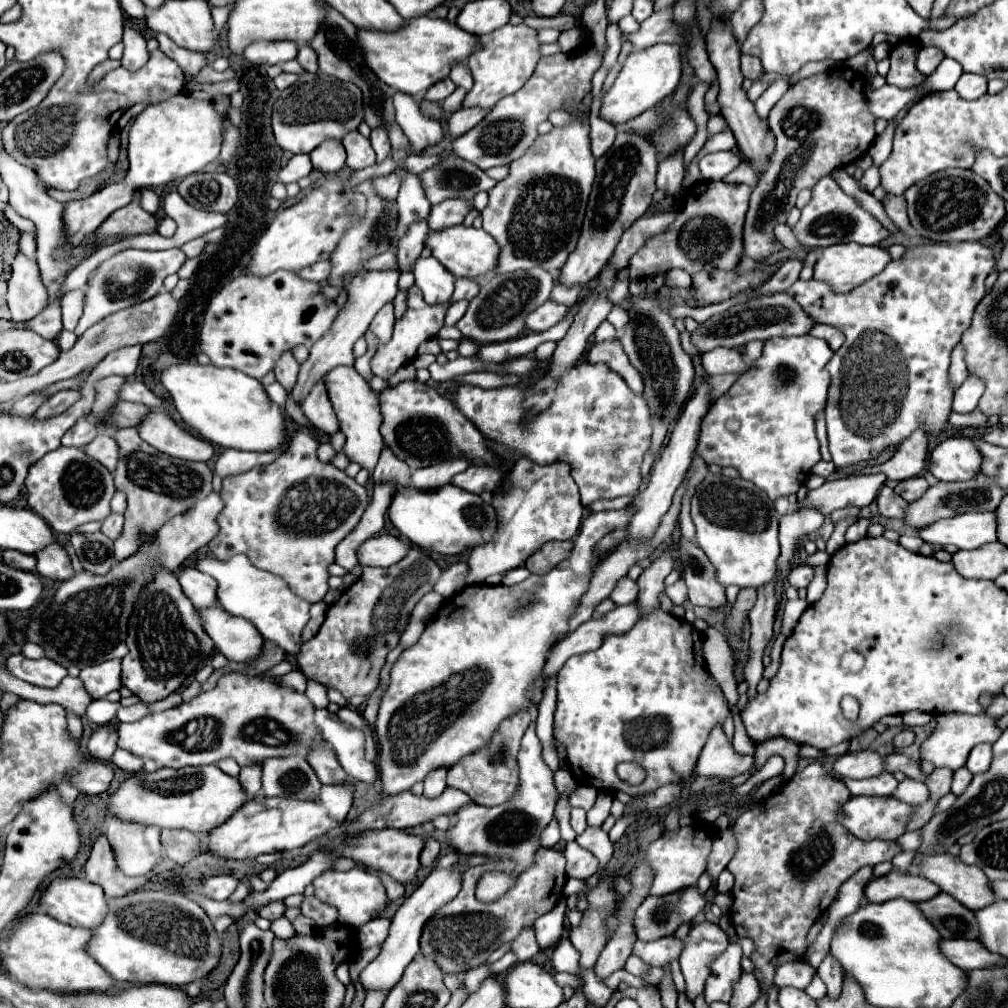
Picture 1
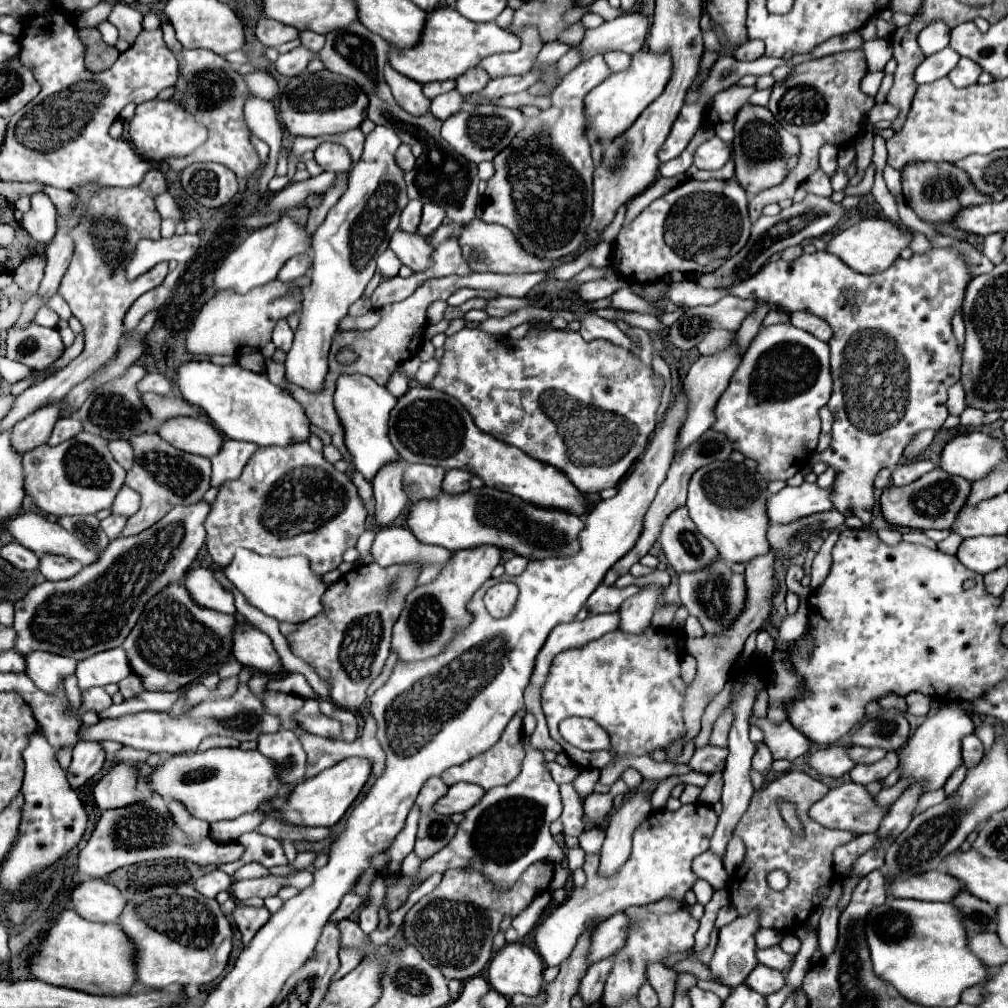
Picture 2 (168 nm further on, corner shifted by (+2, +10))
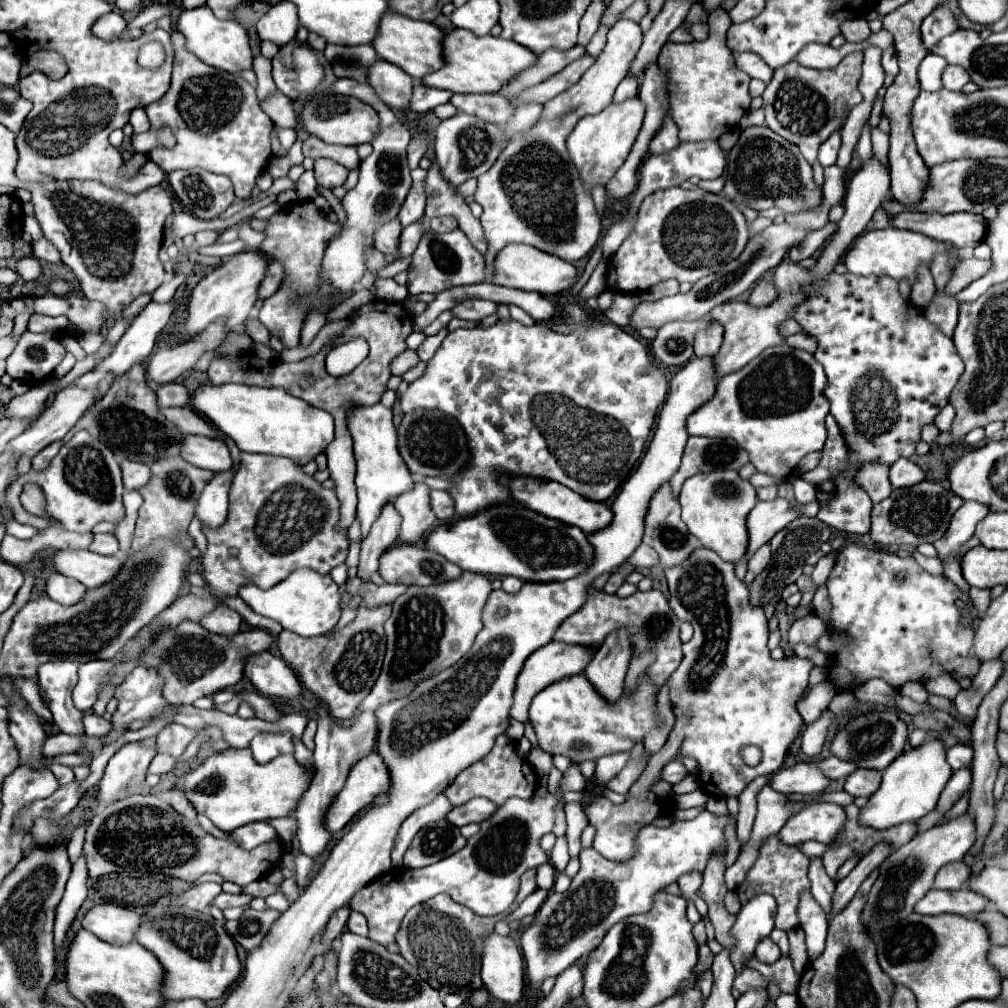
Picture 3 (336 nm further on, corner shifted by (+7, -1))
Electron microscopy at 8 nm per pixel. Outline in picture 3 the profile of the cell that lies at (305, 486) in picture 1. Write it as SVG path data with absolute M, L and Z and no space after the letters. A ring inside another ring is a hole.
M241 453L241 463L229 491L227 521L217 529L203 527L207 549L201 555L201 563L203 579L211 595L193 595L193 601L173 603L145 627L141 639L133 637L131 643L125 645L125 653L119 657L121 667L117 669L117 677L111 685L103 687L99 701L93 705L93 713L105 713L105 703L113 697L115 687L123 683L125 675L129 675L129 671L135 667L133 659L141 653L147 641L161 631L161 627L175 627L183 619L199 621L201 615L209 613L221 603L223 595L237 595L237 587L241 587L241 583L253 581L259 587L273 587L297 567L307 567L321 575L329 575L333 567L345 561L349 551L347 531L337 527L339 517L339 499L335 491L325 489L311 475L303 473L303 467L295 461L287 457Z

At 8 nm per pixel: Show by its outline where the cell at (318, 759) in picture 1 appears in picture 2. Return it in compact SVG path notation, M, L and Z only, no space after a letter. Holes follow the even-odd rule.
M270 690L264 692L264 708L272 716L280 718L282 728L296 730L296 726L290 718L302 704L304 704L304 698L300 698L300 696L292 696L292 694L284 694L284 692L270 692Z

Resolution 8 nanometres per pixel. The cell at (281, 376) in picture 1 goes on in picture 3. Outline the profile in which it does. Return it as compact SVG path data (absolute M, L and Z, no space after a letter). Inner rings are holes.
M295 201L287 211L279 211L269 219L269 227L265 229L265 241L261 243L259 251L269 255L275 261L281 261L285 265L285 283L281 289L265 299L259 321L269 329L269 333L277 339L281 339L283 347L297 347L299 345L299 331L303 325L303 317L307 311L315 305L319 305L317 299L317 283L319 283L319 269L323 251L329 245L329 237L337 235L339 223L329 223L323 219L315 207L313 201Z

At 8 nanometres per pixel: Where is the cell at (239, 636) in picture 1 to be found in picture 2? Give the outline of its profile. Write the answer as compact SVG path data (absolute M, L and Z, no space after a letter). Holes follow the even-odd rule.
M252 624L236 626L232 652L240 664L256 668L262 674L278 676L284 670L274 646L272 646L272 640L258 628L254 628Z

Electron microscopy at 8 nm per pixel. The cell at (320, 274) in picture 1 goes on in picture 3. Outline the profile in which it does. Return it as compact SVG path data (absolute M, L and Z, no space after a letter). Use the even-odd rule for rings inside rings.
M271 261L267 275L259 287L259 297L261 299L271 297L275 291L279 291L279 287L283 285L283 279L285 279L285 267L279 261Z

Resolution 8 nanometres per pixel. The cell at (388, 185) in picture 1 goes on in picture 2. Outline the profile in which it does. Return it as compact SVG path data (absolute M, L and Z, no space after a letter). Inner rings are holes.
M402 144L402 148L398 148L398 152L396 152L396 162L400 164L400 168L402 170L410 170L410 168L414 168L414 162L416 162L416 158L414 158L414 154L412 154L412 148L408 146L408 144Z

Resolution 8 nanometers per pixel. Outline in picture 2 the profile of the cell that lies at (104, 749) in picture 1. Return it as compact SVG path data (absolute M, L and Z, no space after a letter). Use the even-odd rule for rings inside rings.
M78 742L78 746L74 748L72 764L66 770L70 786L74 790L84 786L102 768L104 756L106 754L98 742Z

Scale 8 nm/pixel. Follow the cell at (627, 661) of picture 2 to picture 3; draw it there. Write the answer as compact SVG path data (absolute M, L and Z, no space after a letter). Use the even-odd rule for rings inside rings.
M577 673L539 691L529 707L529 719L537 733L541 749L549 755L565 755L573 763L597 761L603 755L631 751L635 743L643 741L645 735L649 735L657 727L659 717L655 695L657 687L645 673L641 673L631 695L623 695L619 701L609 703L597 693L597 689L589 683L589 679L585 679L583 673ZM575 743L585 743L587 749L575 751Z

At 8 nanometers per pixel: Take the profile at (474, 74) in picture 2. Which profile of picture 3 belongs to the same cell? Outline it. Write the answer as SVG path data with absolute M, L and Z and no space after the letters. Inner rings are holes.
M471 93L471 95L453 95L451 103L469 115L477 115L489 123L503 125L513 117L513 105L501 97L501 93Z

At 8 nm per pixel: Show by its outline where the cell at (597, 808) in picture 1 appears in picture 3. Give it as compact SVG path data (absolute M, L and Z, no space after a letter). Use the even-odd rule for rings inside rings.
M617 753L617 755L607 755L597 761L595 767L595 781L601 785L607 785L629 761L629 753Z

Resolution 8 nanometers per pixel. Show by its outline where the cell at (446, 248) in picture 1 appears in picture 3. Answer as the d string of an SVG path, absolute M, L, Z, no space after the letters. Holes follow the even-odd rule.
M509 243L505 245L497 255L495 255L495 273L489 275L489 281L505 287L515 287L523 291L537 291L541 295L553 295L569 289L575 283L577 269L567 263L557 259L555 255L547 255L543 251L537 251L535 247L523 245L523 243Z

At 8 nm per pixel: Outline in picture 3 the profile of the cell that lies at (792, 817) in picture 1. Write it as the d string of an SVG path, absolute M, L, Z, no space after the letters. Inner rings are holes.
M771 835L765 839L765 843L759 847L759 855L755 865L749 869L745 881L735 889L741 905L745 905L749 899L753 899L759 893L769 893L777 899L777 915L775 915L775 927L783 931L791 931L799 927L797 919L797 907L799 897L803 891L811 891L811 881L807 877L809 871L809 859L793 845L785 845L779 835Z

